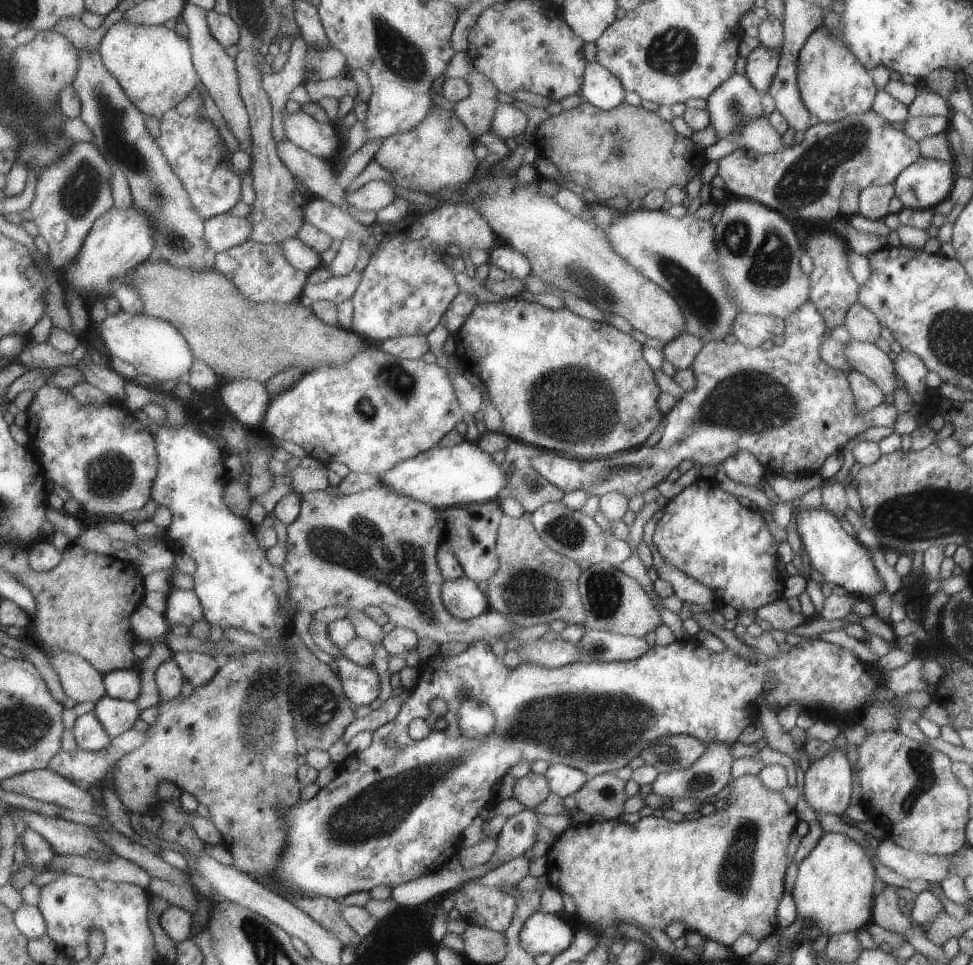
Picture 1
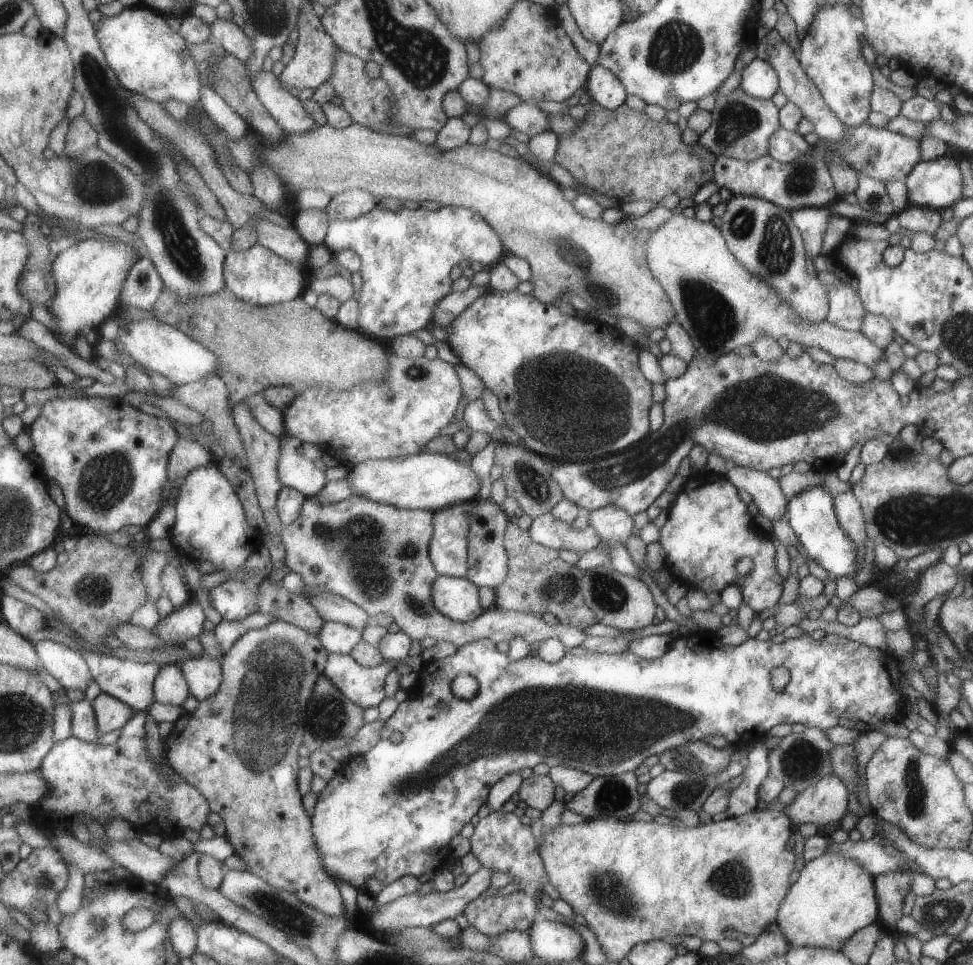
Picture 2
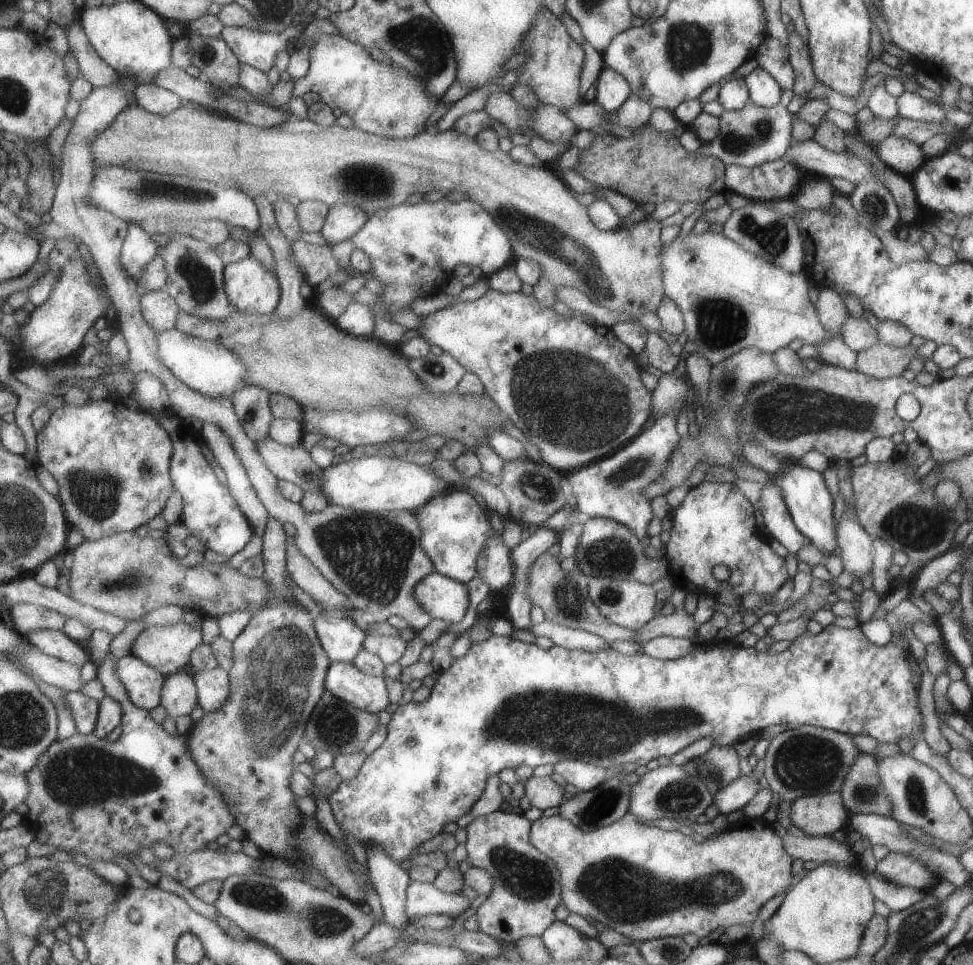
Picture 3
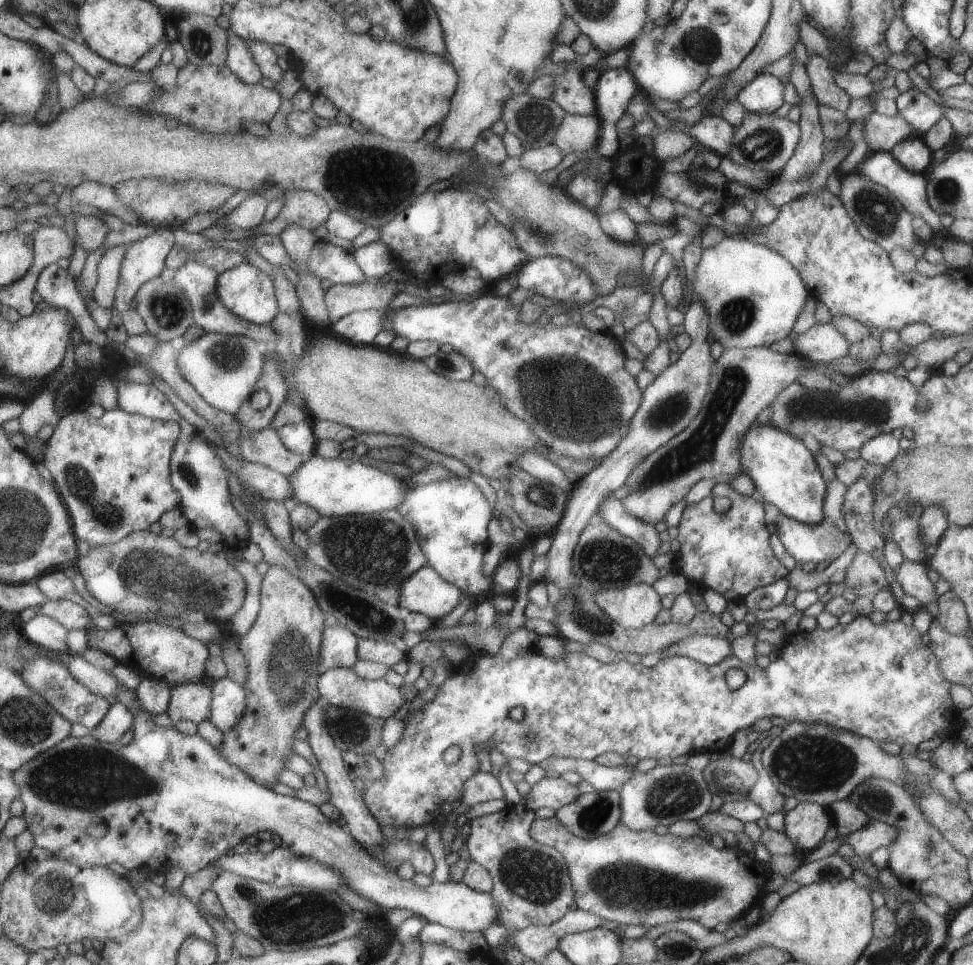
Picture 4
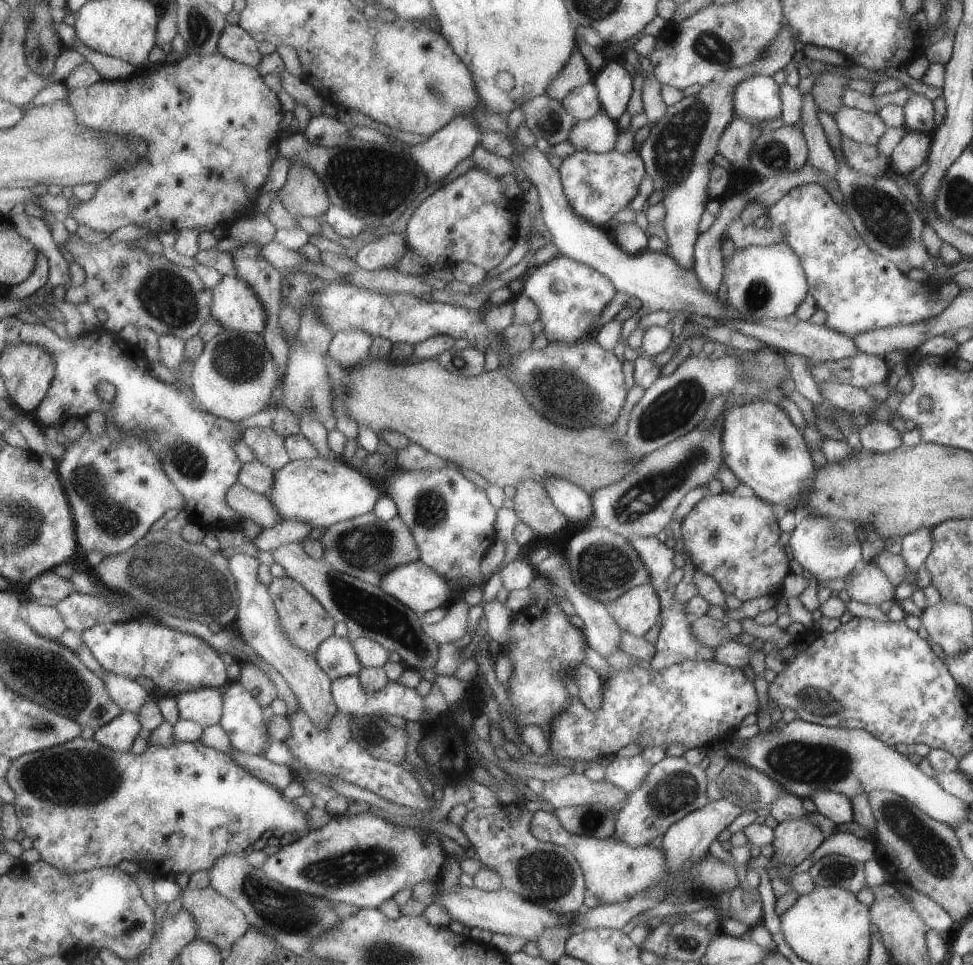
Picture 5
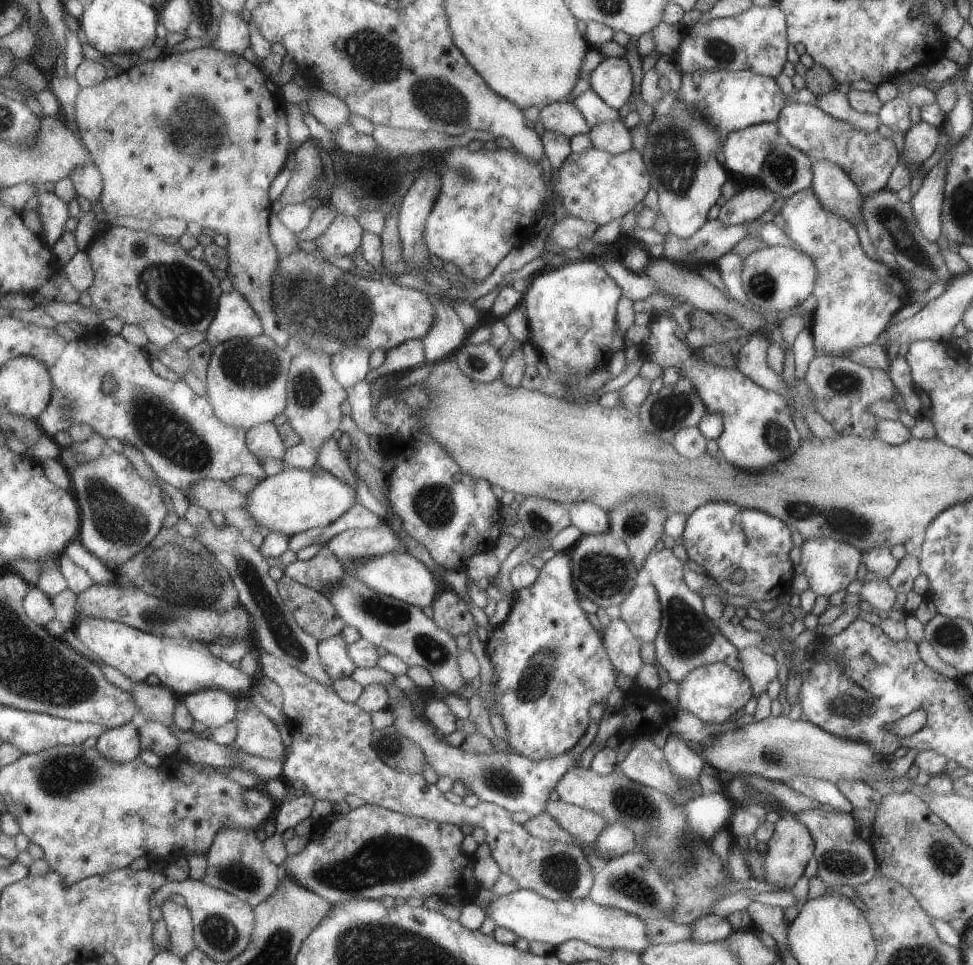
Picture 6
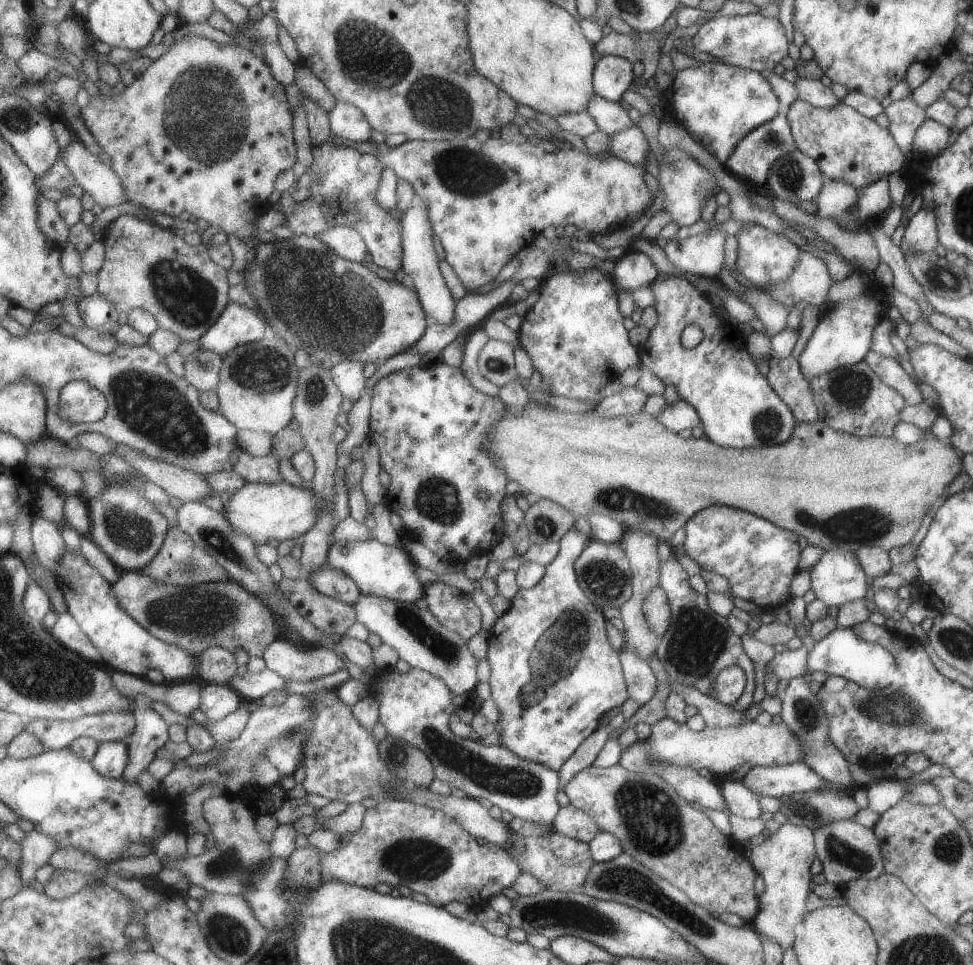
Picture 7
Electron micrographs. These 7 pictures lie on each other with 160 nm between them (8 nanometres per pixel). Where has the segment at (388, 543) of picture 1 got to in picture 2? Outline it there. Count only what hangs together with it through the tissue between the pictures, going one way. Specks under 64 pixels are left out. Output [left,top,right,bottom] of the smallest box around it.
[281,495,587,648]

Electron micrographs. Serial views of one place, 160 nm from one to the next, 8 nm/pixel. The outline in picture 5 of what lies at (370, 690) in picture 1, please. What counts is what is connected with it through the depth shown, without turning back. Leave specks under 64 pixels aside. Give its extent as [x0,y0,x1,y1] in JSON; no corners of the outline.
[332,676,429,724]

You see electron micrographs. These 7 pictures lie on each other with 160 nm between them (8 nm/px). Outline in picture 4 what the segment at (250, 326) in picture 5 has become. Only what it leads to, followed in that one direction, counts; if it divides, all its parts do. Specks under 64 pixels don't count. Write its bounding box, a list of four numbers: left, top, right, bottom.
[217,262,280,325]

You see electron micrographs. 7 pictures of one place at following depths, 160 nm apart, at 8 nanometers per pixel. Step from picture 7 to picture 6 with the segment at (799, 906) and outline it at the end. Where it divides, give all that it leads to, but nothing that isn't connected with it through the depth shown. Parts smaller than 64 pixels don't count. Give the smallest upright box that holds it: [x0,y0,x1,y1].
[760,818,815,892]

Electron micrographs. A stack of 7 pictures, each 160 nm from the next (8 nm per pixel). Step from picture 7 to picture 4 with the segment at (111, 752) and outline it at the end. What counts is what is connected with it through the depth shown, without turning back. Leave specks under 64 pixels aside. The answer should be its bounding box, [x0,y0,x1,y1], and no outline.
[92,703,136,743]

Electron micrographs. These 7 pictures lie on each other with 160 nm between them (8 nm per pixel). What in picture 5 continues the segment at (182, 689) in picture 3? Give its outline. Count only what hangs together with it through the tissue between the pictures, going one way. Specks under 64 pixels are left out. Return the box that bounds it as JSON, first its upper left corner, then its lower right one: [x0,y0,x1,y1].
[175,687,224,727]

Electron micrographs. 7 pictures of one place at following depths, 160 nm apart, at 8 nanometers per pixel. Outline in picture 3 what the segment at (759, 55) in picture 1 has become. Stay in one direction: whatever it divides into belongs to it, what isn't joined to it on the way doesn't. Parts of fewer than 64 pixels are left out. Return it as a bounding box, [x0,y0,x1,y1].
[745,67,782,108]

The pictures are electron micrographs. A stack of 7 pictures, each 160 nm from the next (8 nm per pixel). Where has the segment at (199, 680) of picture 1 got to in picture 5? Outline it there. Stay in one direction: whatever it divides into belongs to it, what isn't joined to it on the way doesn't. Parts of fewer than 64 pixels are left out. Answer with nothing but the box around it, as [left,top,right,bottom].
[223,682,272,755]

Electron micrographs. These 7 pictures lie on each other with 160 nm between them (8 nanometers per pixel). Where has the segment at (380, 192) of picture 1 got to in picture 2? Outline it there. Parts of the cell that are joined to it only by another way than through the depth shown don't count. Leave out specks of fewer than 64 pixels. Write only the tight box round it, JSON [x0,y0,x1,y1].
[325,189,379,220]

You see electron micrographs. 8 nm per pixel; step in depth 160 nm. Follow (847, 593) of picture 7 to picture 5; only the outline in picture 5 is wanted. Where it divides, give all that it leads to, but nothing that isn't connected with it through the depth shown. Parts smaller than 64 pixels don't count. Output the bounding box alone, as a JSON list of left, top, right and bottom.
[788,517,861,582]

